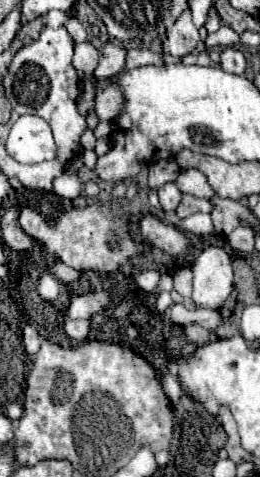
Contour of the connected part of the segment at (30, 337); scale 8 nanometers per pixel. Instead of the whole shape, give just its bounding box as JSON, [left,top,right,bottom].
[23,326,41,356]

